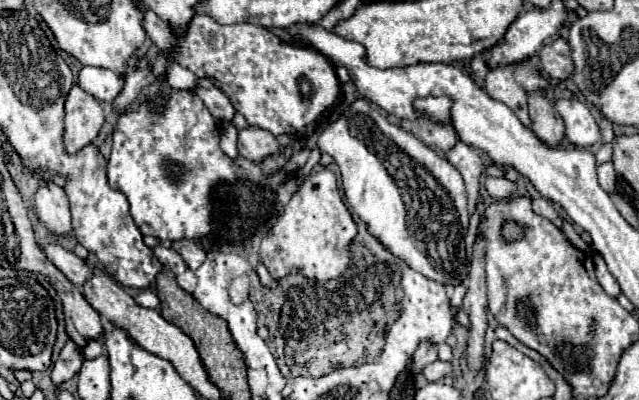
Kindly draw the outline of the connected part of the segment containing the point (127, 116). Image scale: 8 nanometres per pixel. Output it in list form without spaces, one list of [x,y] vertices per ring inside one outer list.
[[[168,89],[158,99],[148,99],[142,105],[128,109],[118,115],[114,129],[112,155],[108,159],[108,185],[116,191],[122,191],[130,203],[130,215],[142,235],[152,235],[168,241],[192,239],[200,243],[210,237],[218,223],[220,213],[236,213],[236,197],[214,197],[214,189],[226,185],[232,187],[238,179],[238,165],[220,149],[220,123],[210,115],[202,99],[194,91],[176,91]]]

